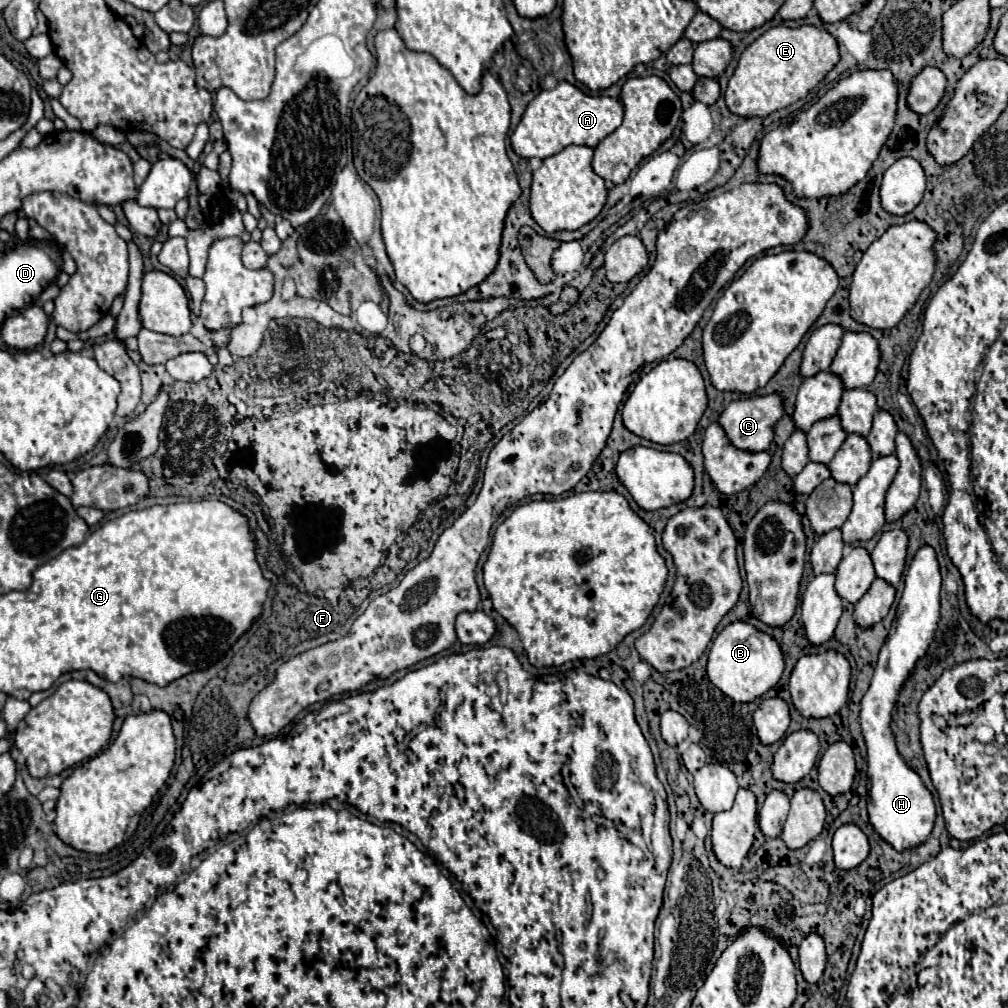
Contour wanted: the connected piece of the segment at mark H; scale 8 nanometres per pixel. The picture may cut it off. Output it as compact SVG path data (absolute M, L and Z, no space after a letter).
M922 546L916 552L904 582L906 586L896 608L896 620L880 650L870 688L860 702L860 726L868 748L868 814L874 830L896 850L906 850L922 844L930 836L936 818L934 798L930 790L898 754L894 732L890 728L898 694L912 674L916 662L926 654L940 622L940 570L936 554L930 546Z

